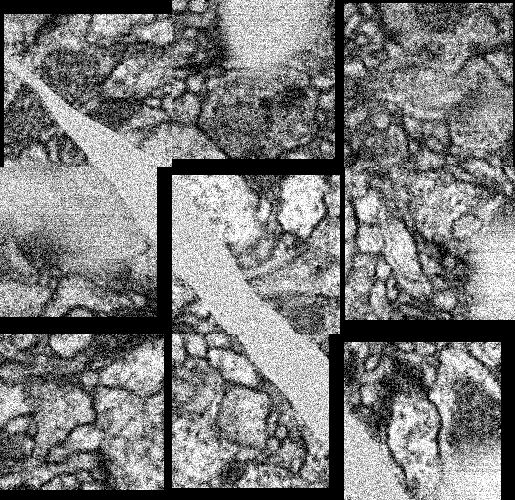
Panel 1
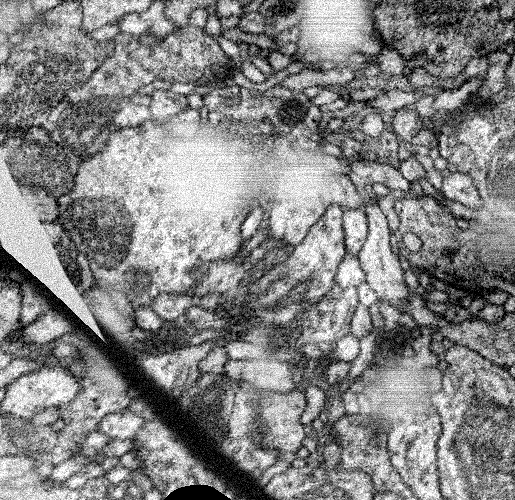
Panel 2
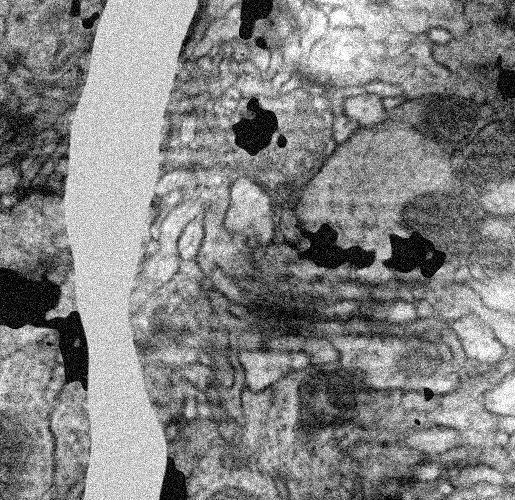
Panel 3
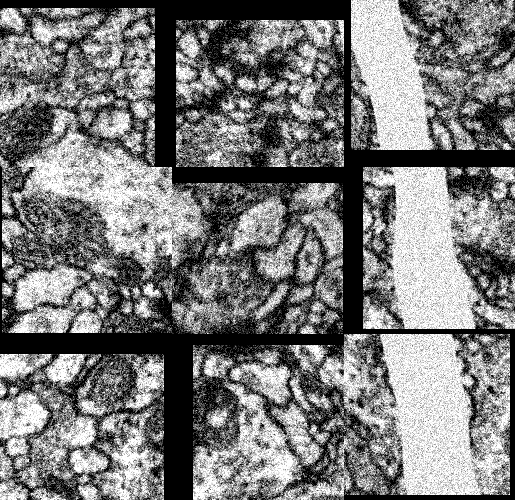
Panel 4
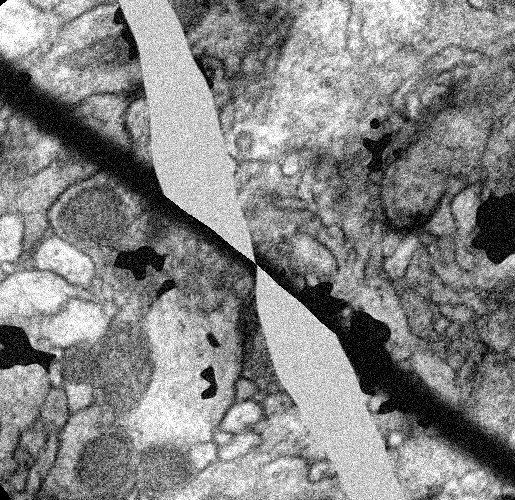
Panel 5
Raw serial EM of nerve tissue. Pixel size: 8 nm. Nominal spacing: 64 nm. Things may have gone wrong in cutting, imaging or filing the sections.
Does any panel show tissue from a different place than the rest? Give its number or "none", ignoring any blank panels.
none

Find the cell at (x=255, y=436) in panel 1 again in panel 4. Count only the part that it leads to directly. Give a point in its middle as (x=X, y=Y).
(x=294, y=419)

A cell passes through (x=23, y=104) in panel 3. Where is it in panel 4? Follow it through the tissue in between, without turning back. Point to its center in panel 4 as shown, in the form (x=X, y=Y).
(x=487, y=85)

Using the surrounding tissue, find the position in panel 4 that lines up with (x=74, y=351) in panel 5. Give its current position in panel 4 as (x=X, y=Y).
(x=31, y=263)

